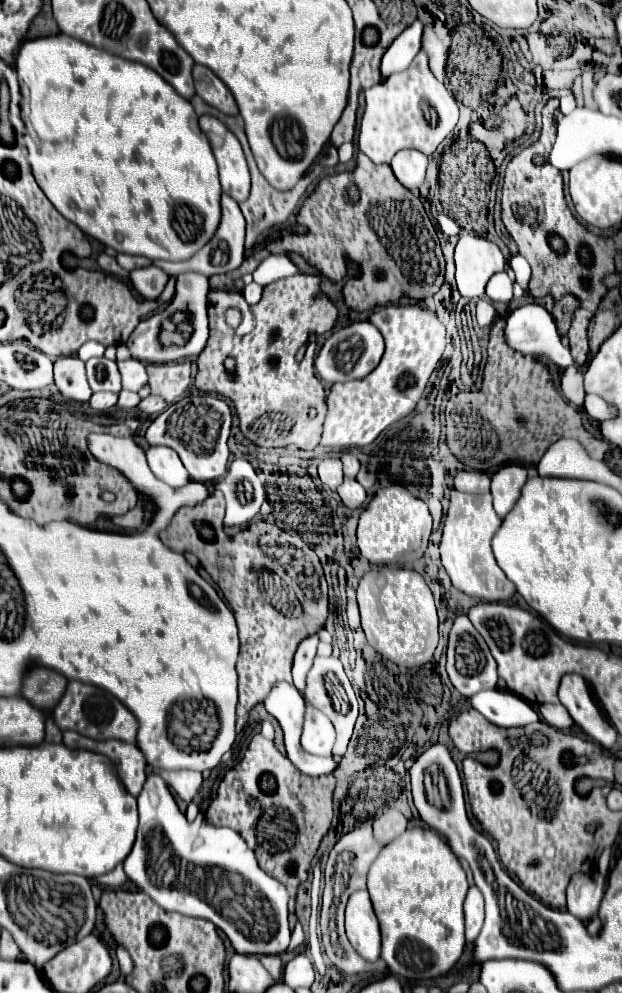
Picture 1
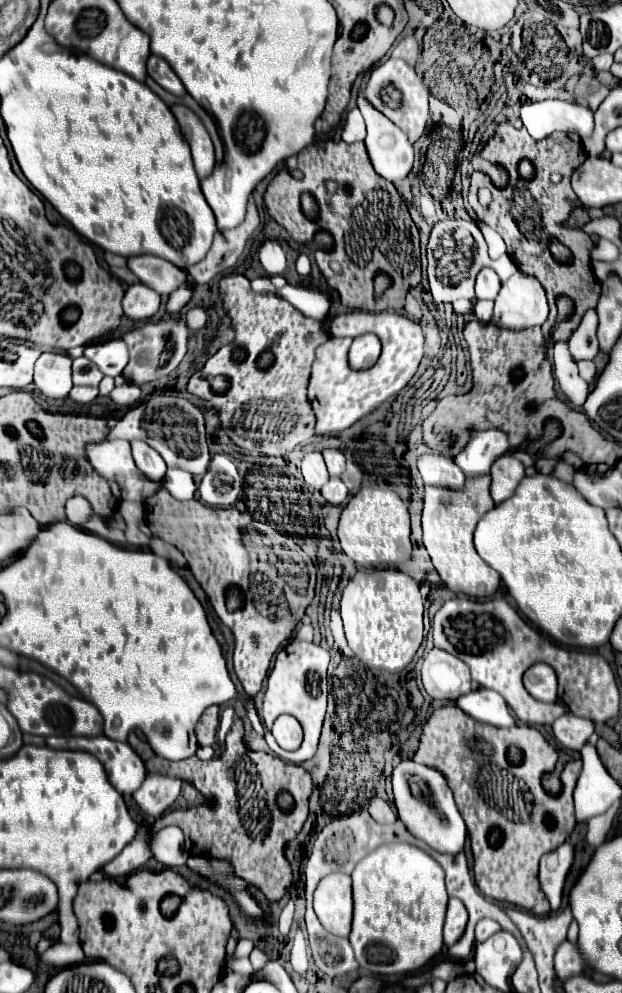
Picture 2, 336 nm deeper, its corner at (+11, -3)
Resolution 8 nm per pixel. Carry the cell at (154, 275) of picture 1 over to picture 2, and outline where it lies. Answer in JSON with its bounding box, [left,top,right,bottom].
[123,282,161,320]

